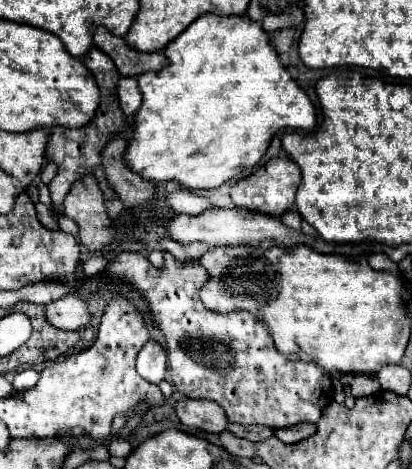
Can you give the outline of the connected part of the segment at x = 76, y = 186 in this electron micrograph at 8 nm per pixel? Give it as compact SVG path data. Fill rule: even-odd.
M84 174L72 184L64 200L64 214L78 224L78 240L88 250L104 250L112 242L102 190L92 174Z

